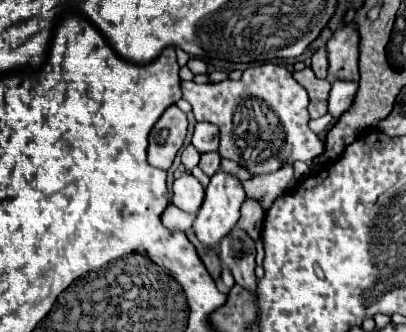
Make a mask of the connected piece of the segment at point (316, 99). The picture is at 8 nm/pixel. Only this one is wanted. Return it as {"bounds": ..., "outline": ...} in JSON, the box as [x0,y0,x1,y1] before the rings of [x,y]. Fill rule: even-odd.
{"bounds":[294,67,330,119],"outline":[[[310,67],[304,71],[296,71],[294,79],[308,91],[310,95],[310,117],[318,119],[328,113],[328,93],[330,93],[330,81],[328,79],[318,79]]]}

